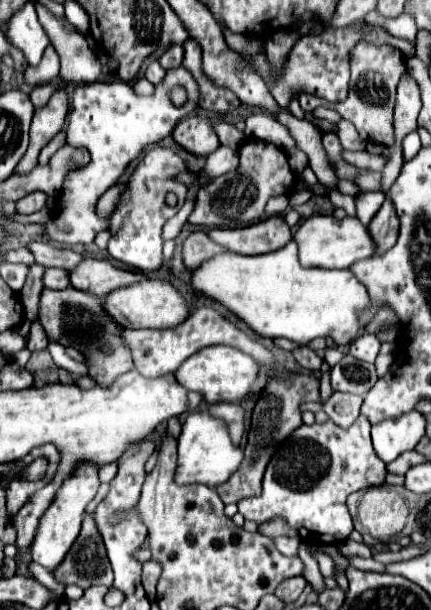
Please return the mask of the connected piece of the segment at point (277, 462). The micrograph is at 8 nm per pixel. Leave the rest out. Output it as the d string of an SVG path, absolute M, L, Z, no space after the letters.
M364 416L348 430L342 430L330 420L326 424L302 424L270 460L262 482L262 494L240 500L238 510L246 520L254 520L256 524L280 518L290 528L300 530L300 538L306 544L340 544L354 530L346 506L348 494L384 484L386 474L386 464L372 448L370 424Z

